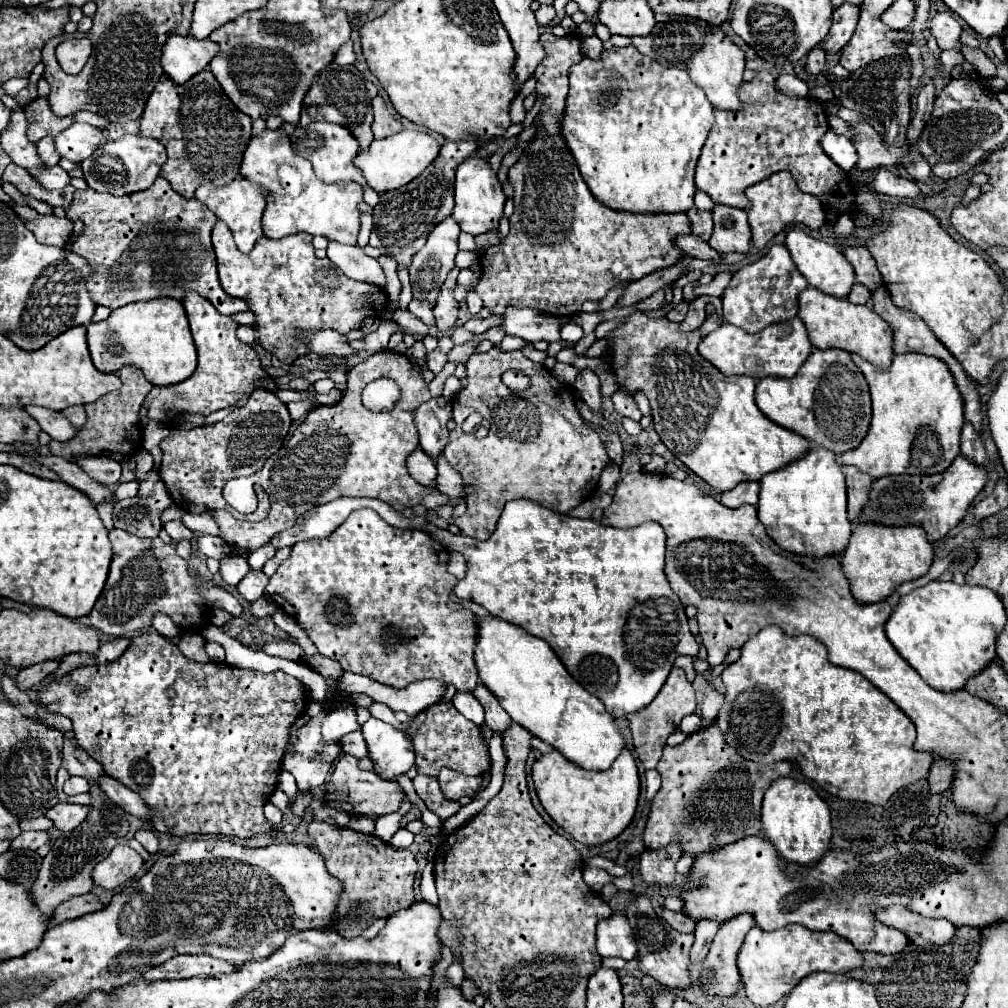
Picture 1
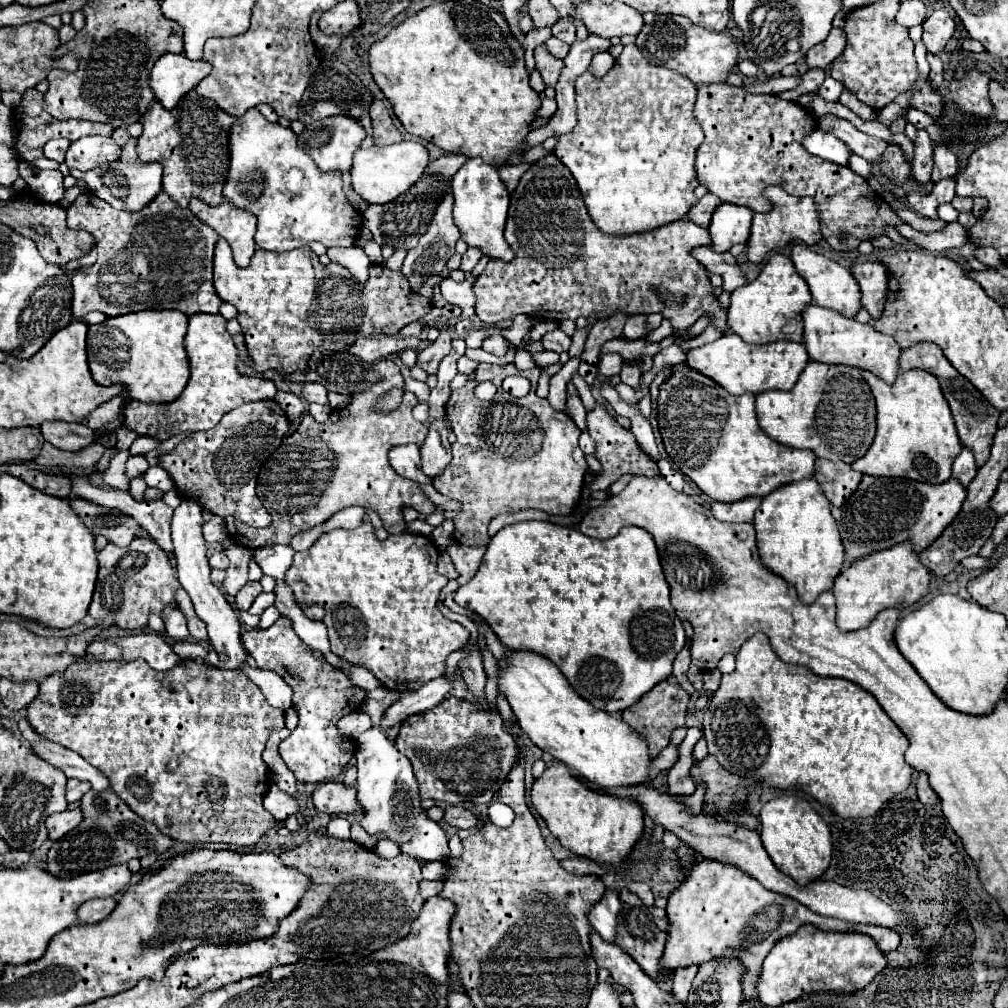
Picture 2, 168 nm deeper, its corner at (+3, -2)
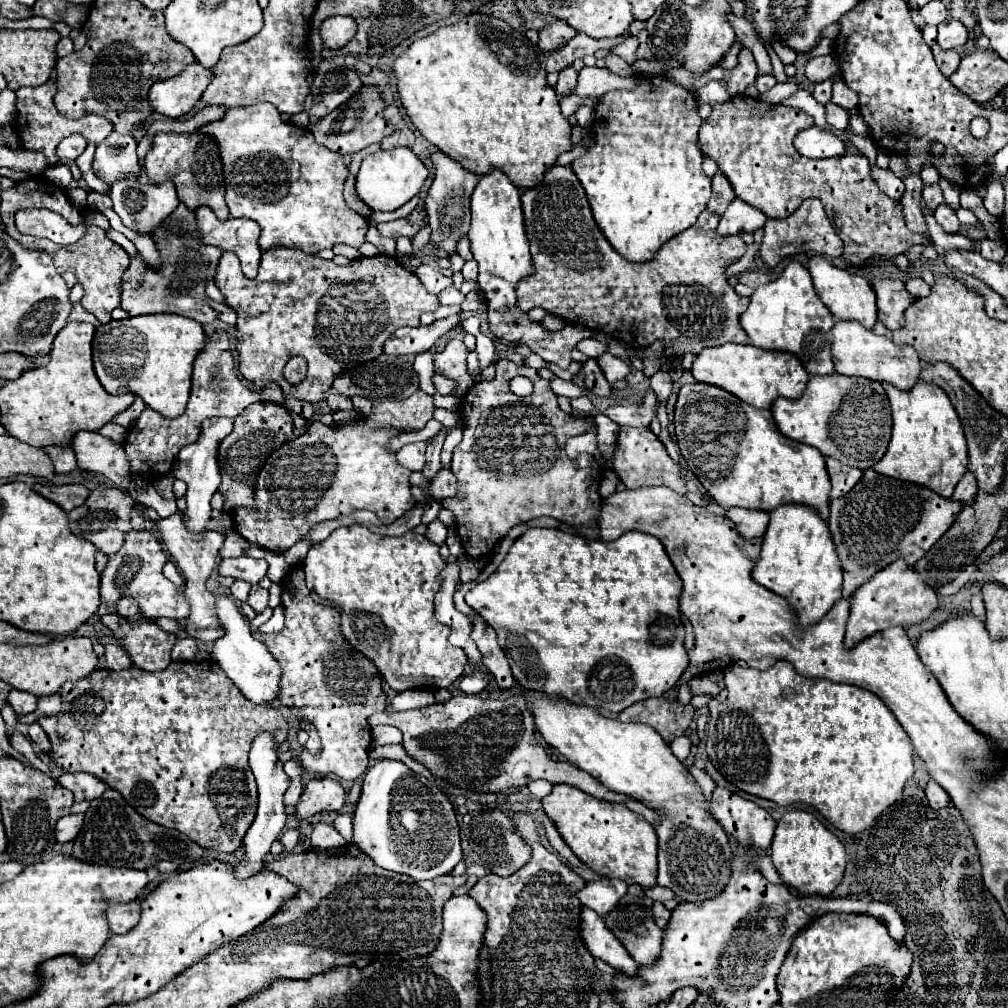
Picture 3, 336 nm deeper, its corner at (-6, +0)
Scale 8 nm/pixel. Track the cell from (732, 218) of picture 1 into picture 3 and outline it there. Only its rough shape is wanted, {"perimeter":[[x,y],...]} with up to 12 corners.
{"perimeter":[[734,199],[720,219],[722,237],[752,233],[766,223],[760,209]]}

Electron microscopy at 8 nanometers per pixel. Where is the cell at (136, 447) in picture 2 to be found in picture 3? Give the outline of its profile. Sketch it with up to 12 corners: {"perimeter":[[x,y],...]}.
{"perimeter":[[100,433],[74,435],[78,467],[128,489],[124,447]]}

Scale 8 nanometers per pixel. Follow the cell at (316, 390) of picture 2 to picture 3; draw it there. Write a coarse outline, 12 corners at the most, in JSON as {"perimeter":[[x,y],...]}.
{"perimeter":[[330,393],[326,403],[334,413],[352,409],[352,401]]}

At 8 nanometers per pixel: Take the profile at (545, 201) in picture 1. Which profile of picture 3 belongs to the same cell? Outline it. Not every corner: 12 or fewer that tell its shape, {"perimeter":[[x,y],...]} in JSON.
{"perimeter":[[570,167],[522,193],[518,307],[672,357],[750,343],[744,257],[704,211],[648,263]]}

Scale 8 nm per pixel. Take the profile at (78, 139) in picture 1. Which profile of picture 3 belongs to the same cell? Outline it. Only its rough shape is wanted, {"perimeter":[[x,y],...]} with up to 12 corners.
{"perimeter":[[110,133],[94,155],[106,185],[138,179],[132,135]]}

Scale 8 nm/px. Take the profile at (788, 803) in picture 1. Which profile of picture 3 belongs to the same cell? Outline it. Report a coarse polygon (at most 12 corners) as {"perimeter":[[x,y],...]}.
{"perimeter":[[812,813],[778,821],[770,859],[798,897],[830,895],[844,845]]}

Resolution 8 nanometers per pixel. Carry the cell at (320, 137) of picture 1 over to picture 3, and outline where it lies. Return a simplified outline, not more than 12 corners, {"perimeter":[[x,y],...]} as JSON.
{"perimeter":[[382,89],[356,97],[318,119],[314,139],[340,155],[394,133],[384,121]]}

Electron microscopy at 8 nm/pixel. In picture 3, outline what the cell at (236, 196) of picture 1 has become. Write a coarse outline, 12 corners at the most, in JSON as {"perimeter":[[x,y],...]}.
{"perimeter":[[198,207],[202,243],[232,251],[254,279],[260,263],[260,227],[250,219],[218,221]]}

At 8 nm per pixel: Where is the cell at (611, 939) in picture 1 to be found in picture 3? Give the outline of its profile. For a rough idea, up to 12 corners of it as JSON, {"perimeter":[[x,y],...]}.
{"perimeter":[[620,879],[586,881],[576,897],[606,915],[628,885]]}

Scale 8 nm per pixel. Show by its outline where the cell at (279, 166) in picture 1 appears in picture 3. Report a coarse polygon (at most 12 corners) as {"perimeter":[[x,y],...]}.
{"perimeter":[[270,103],[202,127],[258,247],[360,247],[340,153]]}

